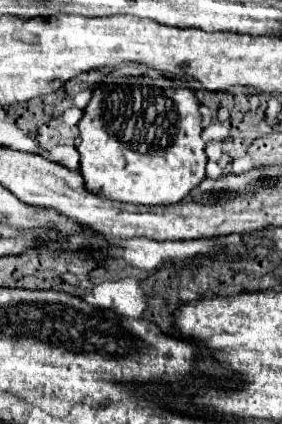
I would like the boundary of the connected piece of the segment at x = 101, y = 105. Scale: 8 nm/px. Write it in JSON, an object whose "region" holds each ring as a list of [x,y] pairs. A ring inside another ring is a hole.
{"region":[[[134,77],[134,83],[126,85],[102,85],[96,87],[84,117],[78,123],[80,129],[80,173],[90,193],[110,197],[114,201],[136,205],[174,205],[182,201],[204,177],[206,153],[202,133],[200,103],[188,87],[180,87],[178,81],[168,85],[166,79]]]}

